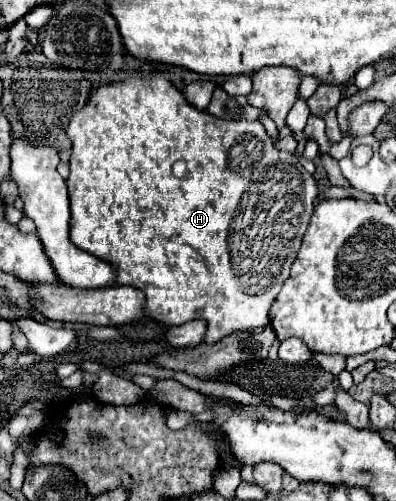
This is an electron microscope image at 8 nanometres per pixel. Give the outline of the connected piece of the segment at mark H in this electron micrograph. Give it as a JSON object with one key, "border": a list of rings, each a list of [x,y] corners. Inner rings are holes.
{"border":[[[135,73],[131,75],[127,81],[123,83],[113,83],[113,85],[107,85],[107,87],[99,87],[89,103],[77,111],[71,121],[69,121],[69,127],[67,127],[67,135],[69,139],[73,141],[73,147],[71,147],[71,173],[67,177],[67,187],[69,187],[69,201],[71,201],[71,221],[69,221],[69,239],[75,247],[79,247],[81,251],[87,251],[91,255],[95,255],[97,259],[113,265],[117,269],[115,273],[115,285],[131,285],[139,291],[145,293],[145,315],[157,323],[163,323],[163,325],[181,325],[181,323],[187,323],[187,321],[193,321],[193,319],[203,319],[207,323],[207,331],[205,331],[205,343],[217,343],[221,337],[227,337],[231,333],[237,333],[237,331],[257,331],[257,329],[265,329],[269,325],[269,309],[271,309],[271,303],[275,301],[275,297],[279,295],[283,283],[287,281],[289,277],[289,269],[291,269],[291,263],[295,261],[297,253],[299,253],[299,247],[301,247],[301,239],[307,231],[307,225],[309,225],[309,217],[313,213],[313,207],[315,207],[315,199],[317,199],[317,181],[299,165],[297,157],[291,155],[291,153],[285,153],[285,151],[279,151],[275,149],[273,141],[269,139],[265,127],[259,123],[259,121],[225,121],[225,119],[215,119],[215,117],[209,117],[209,113],[205,111],[197,111],[193,109],[181,91],[177,91],[173,87],[171,81],[167,81],[163,77],[163,73]]]}

